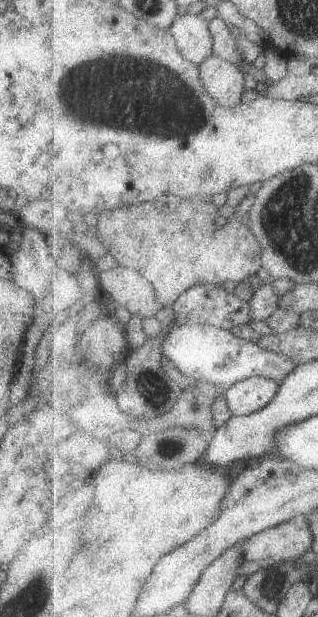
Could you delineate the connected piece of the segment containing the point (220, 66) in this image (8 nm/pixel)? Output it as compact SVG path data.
M216 53L200 66L205 86L217 101L226 107L238 107L246 93L246 72Z

